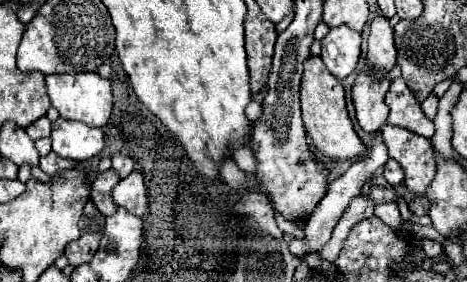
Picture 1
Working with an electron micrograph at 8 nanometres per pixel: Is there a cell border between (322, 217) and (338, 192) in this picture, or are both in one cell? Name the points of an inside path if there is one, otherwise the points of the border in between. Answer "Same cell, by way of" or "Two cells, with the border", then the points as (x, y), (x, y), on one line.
Same cell, by way of (333, 205)

